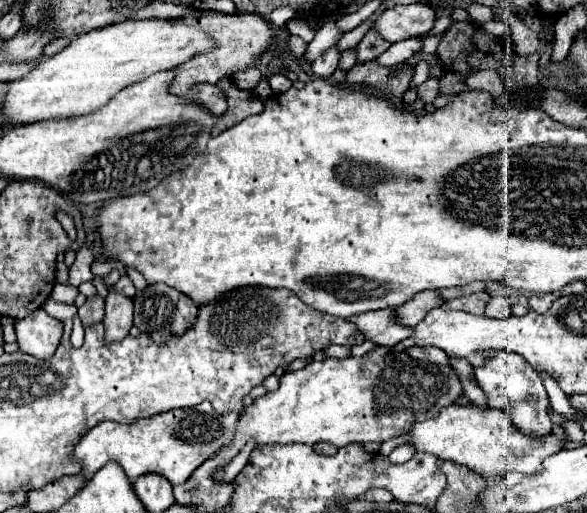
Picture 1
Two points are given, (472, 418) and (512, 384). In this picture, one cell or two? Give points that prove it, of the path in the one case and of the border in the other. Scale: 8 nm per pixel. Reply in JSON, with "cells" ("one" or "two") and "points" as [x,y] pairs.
{"cells":"two","points":[[489,406],[491,408],[501,408],[503,412],[508,412],[509,418],[521,432],[532,434],[533,436],[549,436],[550,433],[553,433]]}

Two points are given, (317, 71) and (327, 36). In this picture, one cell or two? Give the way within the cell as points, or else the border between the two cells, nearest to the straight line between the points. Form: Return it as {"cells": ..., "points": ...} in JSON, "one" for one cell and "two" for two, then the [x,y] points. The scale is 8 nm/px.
{"cells":"two","points":[[309,64],[311,62],[314,62],[316,60],[316,57],[320,57],[322,53],[325,53],[328,49],[331,49],[332,45],[337,44]]}

